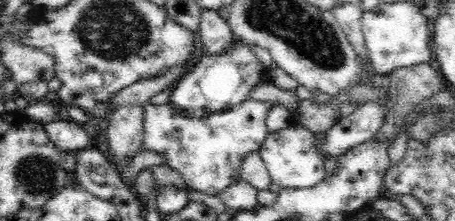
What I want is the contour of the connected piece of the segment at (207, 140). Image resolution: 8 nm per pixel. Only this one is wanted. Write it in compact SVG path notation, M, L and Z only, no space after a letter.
M244 100L240 104L210 114L206 118L184 118L166 104L142 106L141 147L165 156L165 162L176 169L184 180L186 192L196 190L206 196L218 196L236 176L241 176L240 166L246 154L259 151L270 133L266 124L268 115L277 105L268 100Z

